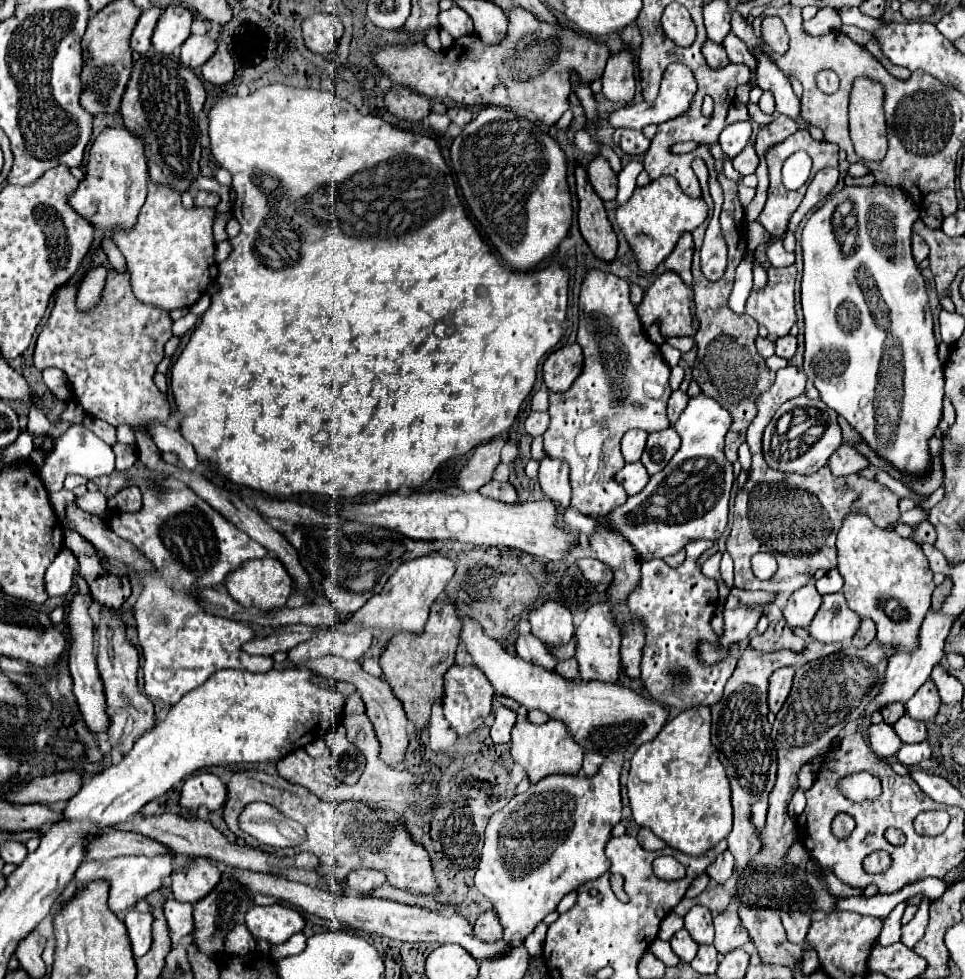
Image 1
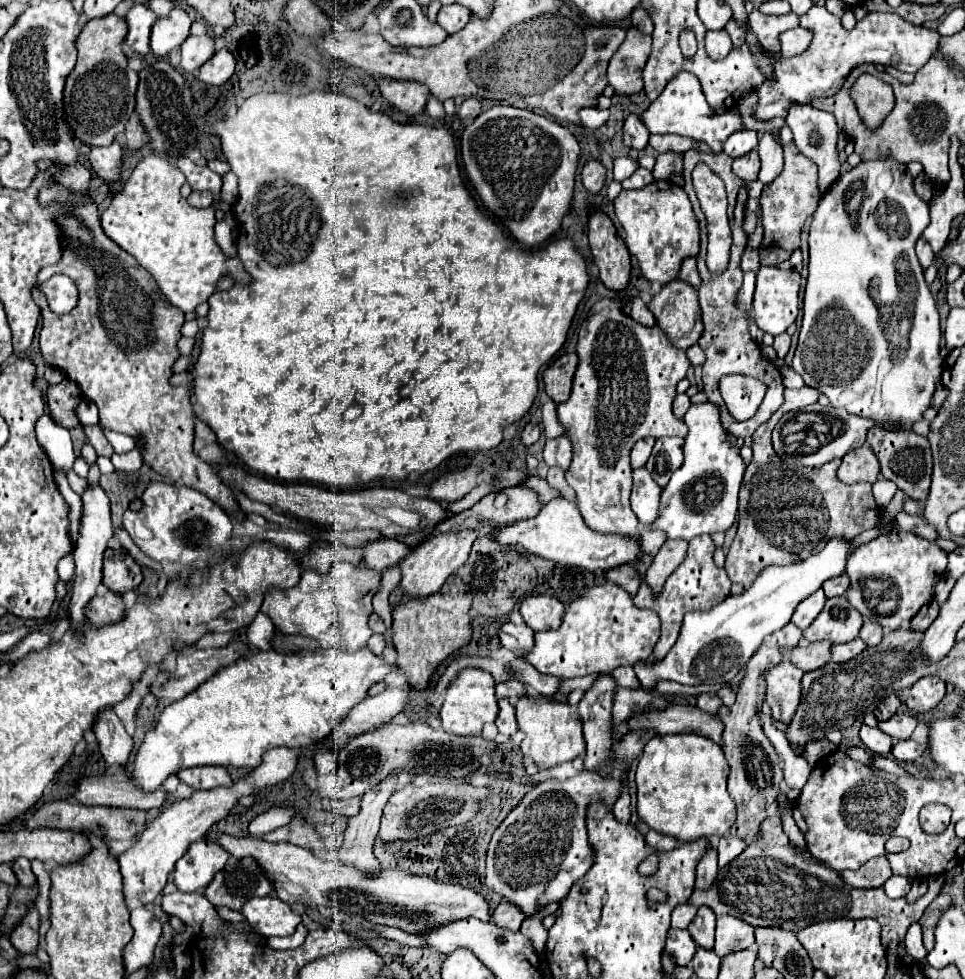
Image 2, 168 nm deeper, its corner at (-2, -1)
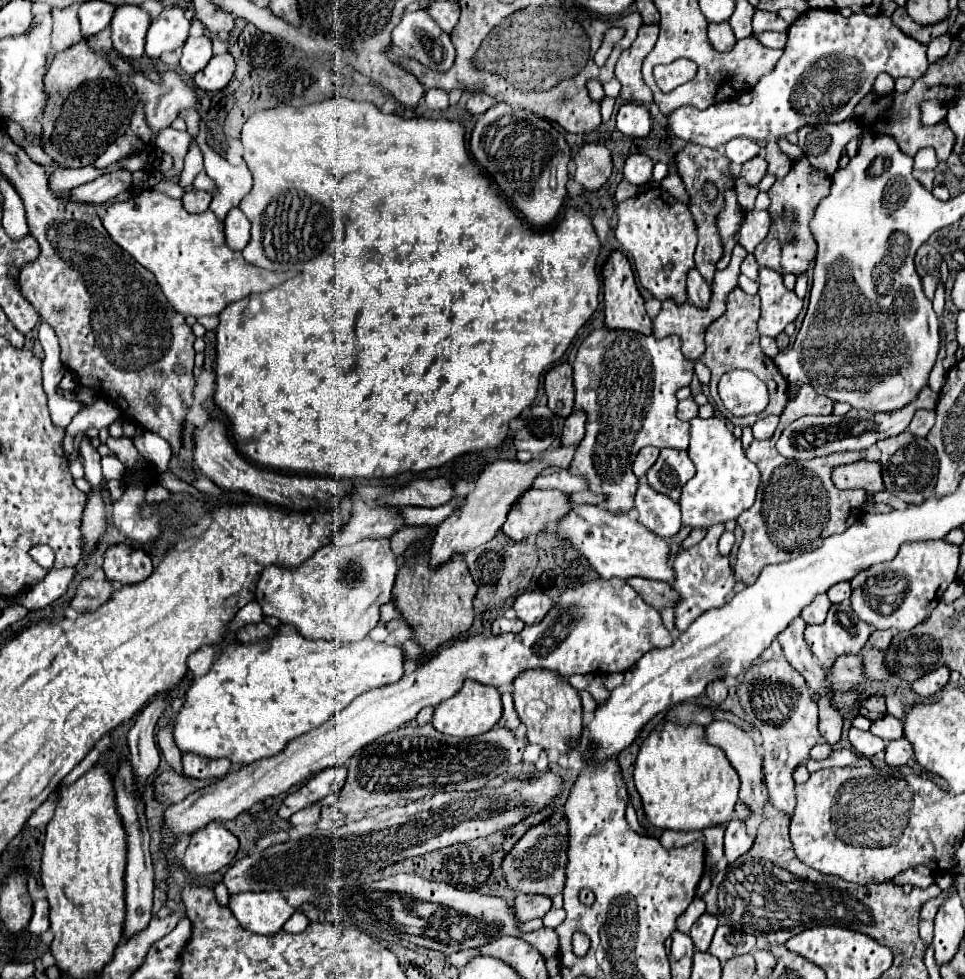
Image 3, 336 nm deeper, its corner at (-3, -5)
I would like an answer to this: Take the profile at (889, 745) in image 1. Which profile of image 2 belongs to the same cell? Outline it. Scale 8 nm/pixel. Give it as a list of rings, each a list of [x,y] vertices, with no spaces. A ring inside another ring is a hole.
[[[863,725],[861,731],[859,731],[859,737],[863,741],[863,745],[873,751],[875,755],[881,755],[881,757],[887,757],[891,753],[891,747],[893,747],[893,739],[889,735],[885,735],[883,731],[879,731],[877,727],[867,727]]]

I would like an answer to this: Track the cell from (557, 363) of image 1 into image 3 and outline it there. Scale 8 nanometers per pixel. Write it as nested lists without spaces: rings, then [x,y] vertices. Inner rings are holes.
[[[560,363],[552,367],[544,377],[544,389],[548,395],[548,407],[560,415],[568,417],[574,409],[574,387],[572,387],[572,367]]]

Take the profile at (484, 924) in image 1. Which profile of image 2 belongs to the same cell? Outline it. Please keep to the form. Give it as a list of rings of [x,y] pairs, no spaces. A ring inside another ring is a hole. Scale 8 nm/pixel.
[[[503,899],[503,901],[497,905],[497,909],[493,911],[491,923],[495,923],[497,927],[505,927],[505,929],[509,929],[509,931],[519,931],[523,919],[525,919],[525,915],[523,915],[515,905],[511,905],[509,901]]]

